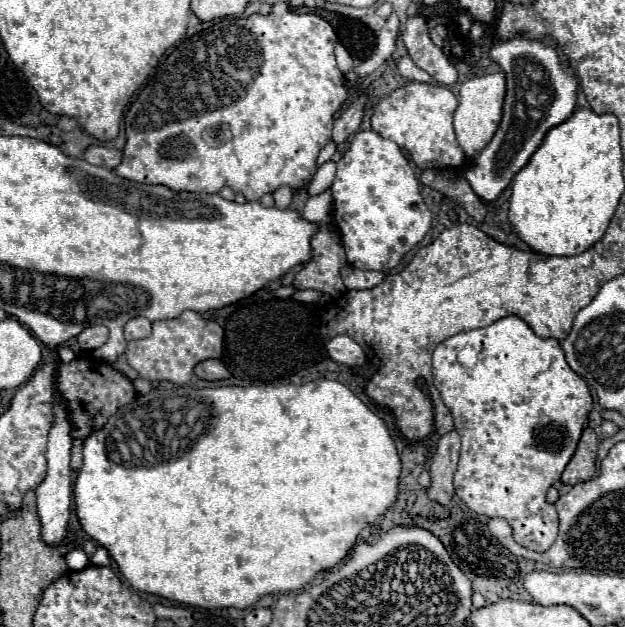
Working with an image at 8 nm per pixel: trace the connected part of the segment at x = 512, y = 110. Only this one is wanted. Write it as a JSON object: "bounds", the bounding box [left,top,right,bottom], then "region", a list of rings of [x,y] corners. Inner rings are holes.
{"bounds":[464,34,578,204],"region":[[[492,34],[492,40],[496,42],[490,44],[488,58],[506,74],[502,122],[490,144],[464,172],[476,196],[486,204],[496,200],[512,184],[514,176],[528,164],[528,158],[532,158],[536,146],[544,140],[544,134],[548,134],[552,126],[560,126],[560,122],[576,110],[578,100],[578,78],[562,68],[558,52],[552,46],[530,40],[524,34],[516,34],[510,40],[498,40],[498,36]]]}

